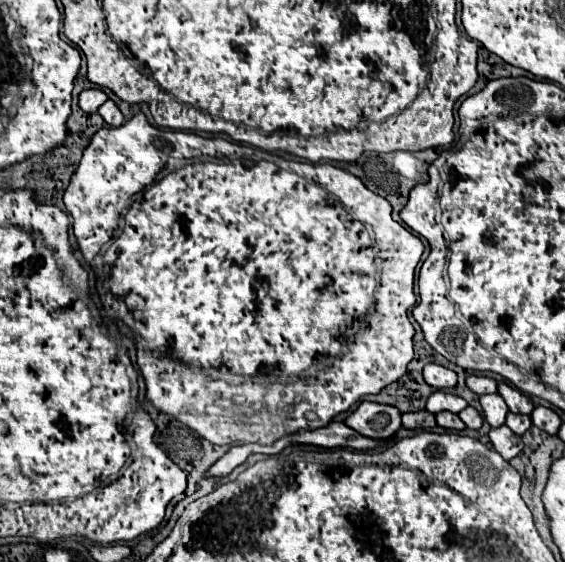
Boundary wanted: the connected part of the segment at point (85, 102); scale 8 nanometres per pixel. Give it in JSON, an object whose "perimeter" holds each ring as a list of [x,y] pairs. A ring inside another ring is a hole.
{"perimeter":[[[84,89],[84,91],[80,93],[78,105],[80,105],[86,113],[94,113],[94,111],[98,111],[98,107],[100,107],[106,99],[108,99],[108,97],[106,97],[106,93],[104,93],[102,89]]]}

